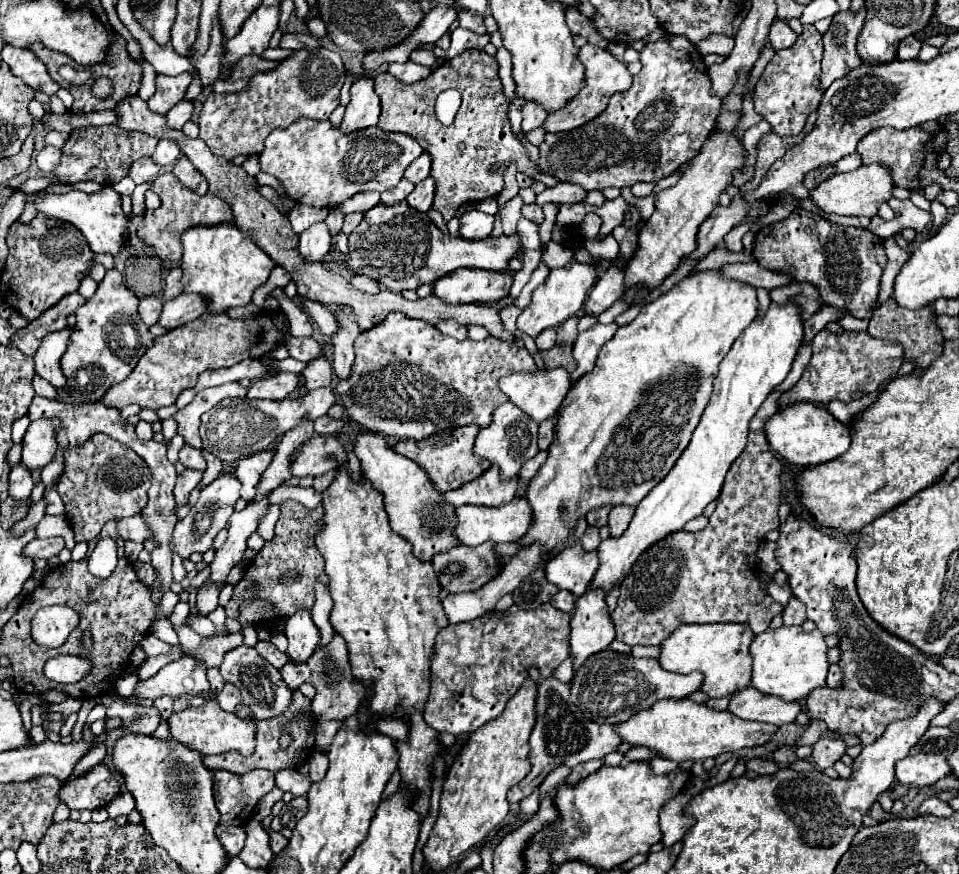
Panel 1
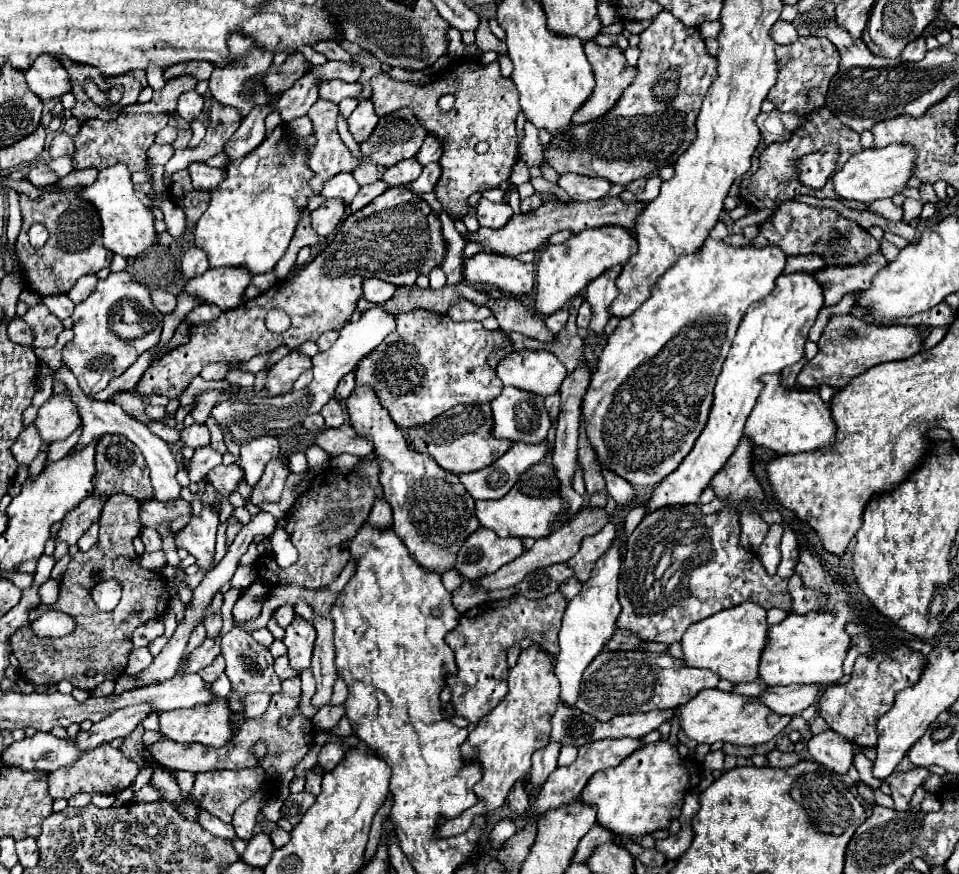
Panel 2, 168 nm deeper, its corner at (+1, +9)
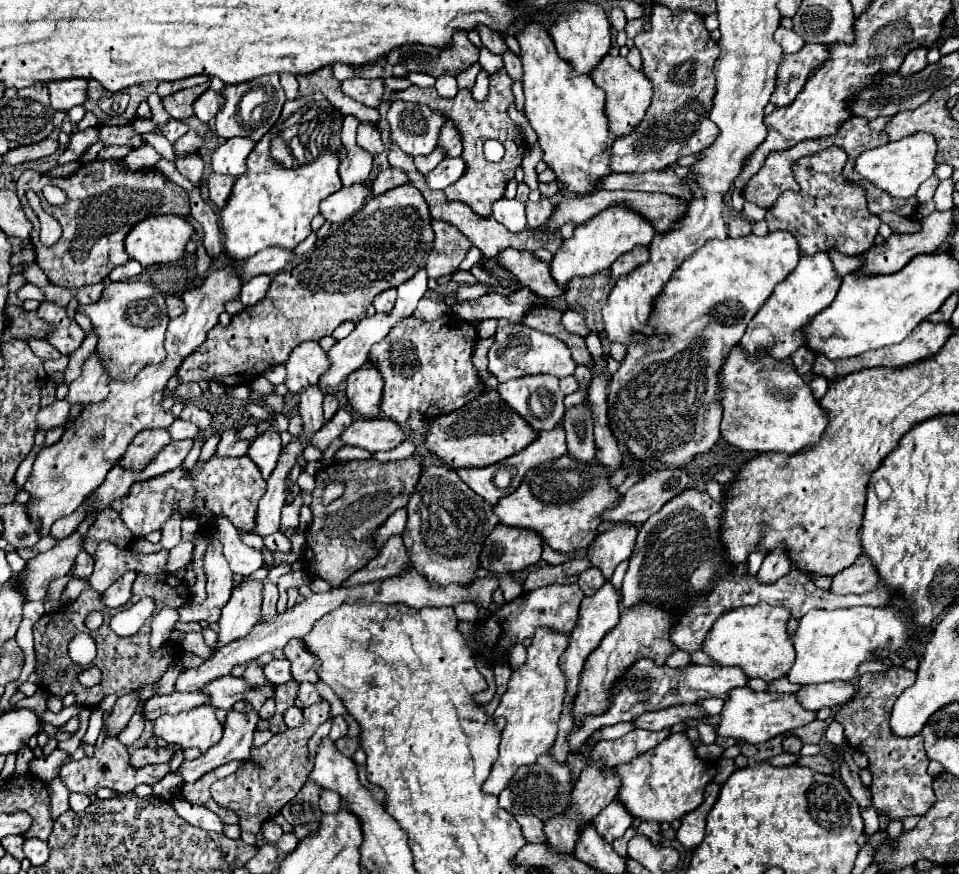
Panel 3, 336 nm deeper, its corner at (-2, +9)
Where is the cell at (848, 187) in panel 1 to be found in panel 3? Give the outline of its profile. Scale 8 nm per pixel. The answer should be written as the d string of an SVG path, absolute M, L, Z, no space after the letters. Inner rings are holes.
M917 133L907 139L899 139L895 143L887 143L883 147L861 153L855 161L855 173L859 173L871 185L887 191L891 197L907 199L913 197L919 185L933 175L933 169L937 165L935 153L937 153L935 139L929 133Z

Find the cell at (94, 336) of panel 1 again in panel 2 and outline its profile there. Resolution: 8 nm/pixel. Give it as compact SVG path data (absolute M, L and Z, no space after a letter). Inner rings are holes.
M126 271L120 273L110 273L108 279L98 281L96 291L80 305L76 305L74 313L72 313L72 321L74 321L74 341L68 343L64 347L64 363L66 367L74 373L74 377L78 379L80 389L86 395L94 395L102 389L106 389L108 381L122 375L144 351L156 347L160 343L160 333L162 333L162 313L152 305L150 299L150 291L140 285L136 279L132 279Z

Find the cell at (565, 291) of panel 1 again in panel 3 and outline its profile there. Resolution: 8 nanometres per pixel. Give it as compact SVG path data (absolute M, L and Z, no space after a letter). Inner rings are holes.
M609 209L595 217L595 221L587 221L587 225L577 225L575 235L569 241L563 241L559 251L551 261L551 277L559 287L567 285L573 277L593 277L611 267L611 263L627 251L633 251L639 245L649 245L655 229L643 221L643 217L635 217L635 213L627 213L627 209Z

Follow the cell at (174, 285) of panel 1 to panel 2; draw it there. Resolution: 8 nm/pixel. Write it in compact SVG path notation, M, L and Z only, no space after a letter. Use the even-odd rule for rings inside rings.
M188 249L182 257L182 273L184 277L196 277L202 275L208 269L208 257L202 249Z

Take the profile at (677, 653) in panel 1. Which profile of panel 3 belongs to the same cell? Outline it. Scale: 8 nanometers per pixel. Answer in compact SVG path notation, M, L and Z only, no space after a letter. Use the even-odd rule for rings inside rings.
M767 603L731 609L713 623L711 631L703 639L701 651L717 665L741 667L747 677L757 677L763 681L779 679L795 661L795 651L785 629L789 617L791 613L787 609L771 607Z

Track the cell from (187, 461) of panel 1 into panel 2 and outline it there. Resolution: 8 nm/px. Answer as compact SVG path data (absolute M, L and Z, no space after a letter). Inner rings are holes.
M190 425L182 431L182 443L184 445L190 445L194 449L202 447L202 445L208 445L210 443L210 431L206 425Z

